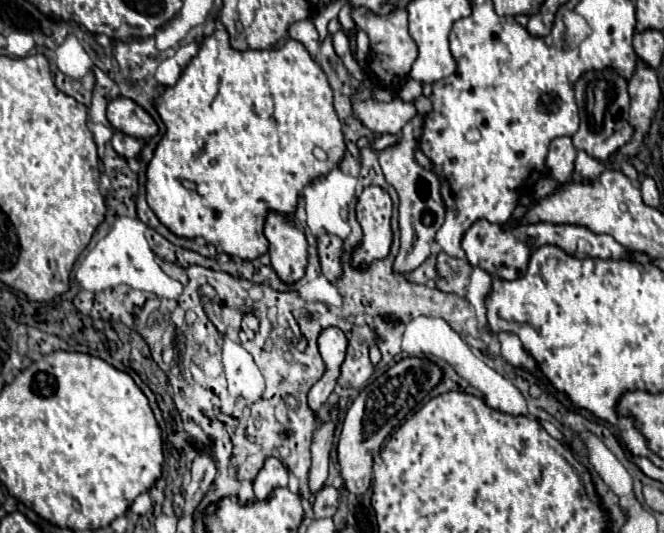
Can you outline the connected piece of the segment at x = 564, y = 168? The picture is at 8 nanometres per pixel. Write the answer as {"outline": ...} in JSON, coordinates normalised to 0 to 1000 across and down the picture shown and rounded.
{"outline":[[[857,255],[836,259],[827,274],[827,293],[824,293],[827,326],[839,334],[839,341],[857,338],[866,311],[866,293],[869,293],[869,281]]]}

